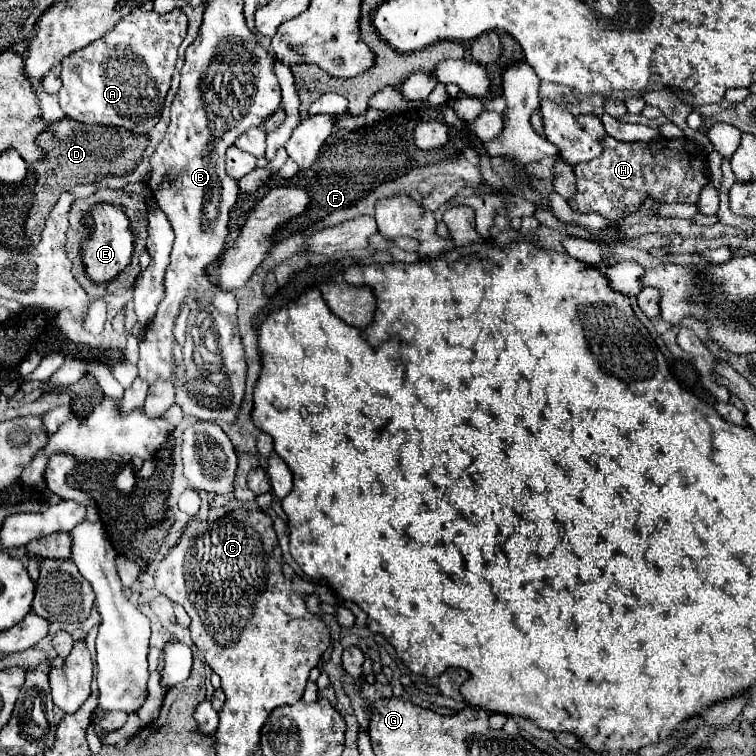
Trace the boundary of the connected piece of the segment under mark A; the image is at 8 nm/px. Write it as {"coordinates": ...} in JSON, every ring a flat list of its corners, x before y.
{"coordinates":[[180,9,168,15,132,11,108,35,68,55,62,61,62,89,58,93,66,117,82,123,124,127,132,133,148,133,160,121,178,47,186,31,188,19]]}

